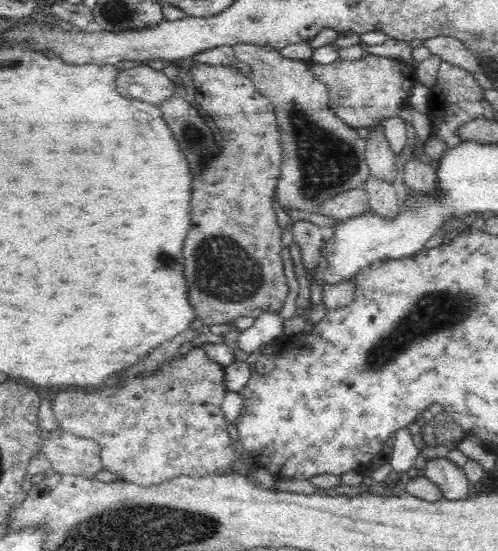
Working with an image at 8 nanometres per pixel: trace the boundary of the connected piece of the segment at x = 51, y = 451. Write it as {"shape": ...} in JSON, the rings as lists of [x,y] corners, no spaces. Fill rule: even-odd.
{"shape":[[[59,427],[43,439],[40,450],[56,473],[93,479],[102,470],[100,446],[92,438],[81,438]]]}

